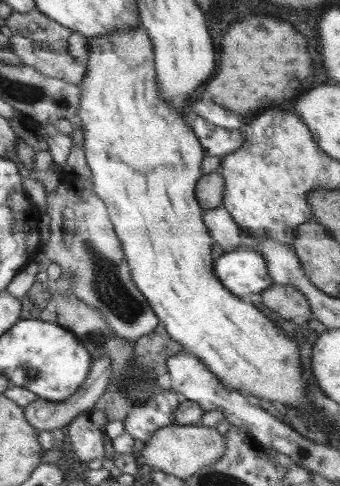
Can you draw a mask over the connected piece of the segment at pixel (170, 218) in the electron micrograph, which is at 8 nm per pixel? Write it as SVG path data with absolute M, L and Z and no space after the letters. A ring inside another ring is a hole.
M141 26L132 27L132 29L116 29L111 35L89 38L89 45L86 74L79 83L79 87L82 90L76 121L80 121L81 127L86 129L84 132L84 152L87 165L92 173L92 190L106 205L113 229L118 235L120 245L129 264L133 283L147 298L151 309L160 319L160 323L165 326L169 337L182 344L185 353L191 352L197 356L207 367L207 370L219 380L219 384L223 384L227 390L237 390L239 393L241 390L245 390L251 396L255 396L255 398L268 399L276 405L296 409L301 414L311 414L315 406L307 401L307 381L302 377L301 361L299 361L301 360L301 355L299 355L300 347L295 341L295 337L287 336L282 328L277 327L269 316L255 308L251 301L238 297L228 289L225 289L225 286L215 275L214 259L211 254L214 239L209 235L209 230L202 220L204 209L199 205L195 197L195 186L199 178L204 175L201 171L201 161L203 161L204 157L203 148L193 129L188 128L183 122L183 112L177 111L173 104L166 103L158 94L158 78L154 68L152 41L147 30Z

